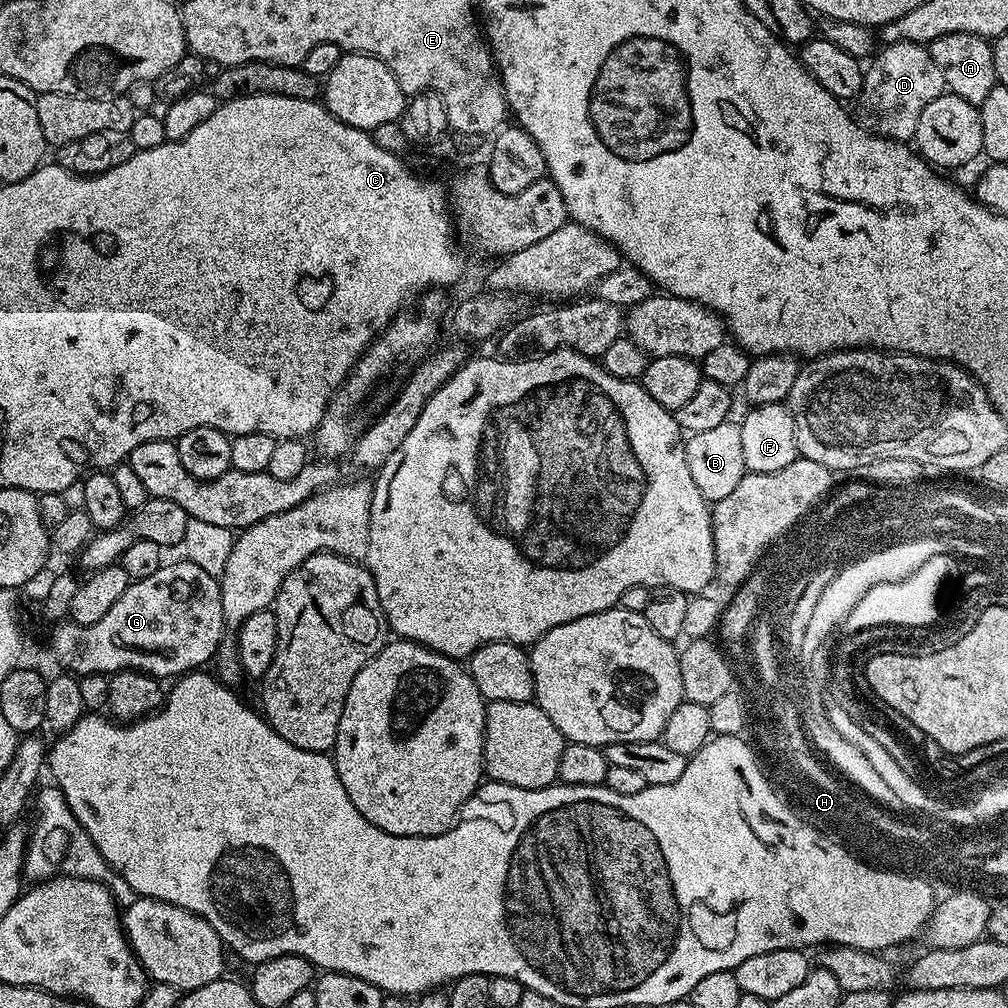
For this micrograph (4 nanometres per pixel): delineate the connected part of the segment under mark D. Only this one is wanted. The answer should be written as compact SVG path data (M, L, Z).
M914 42L883 45L871 57L871 62L872 65L863 69L864 81L858 97L859 123L877 136L901 142L911 141L918 130L922 110L926 110L934 98L945 95L942 70L938 70L934 58L930 58L927 47Z

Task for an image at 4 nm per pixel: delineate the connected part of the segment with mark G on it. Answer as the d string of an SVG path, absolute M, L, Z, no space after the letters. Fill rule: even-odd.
M180 558L177 564L161 564L150 578L133 580L128 585L126 594L110 606L110 611L103 618L98 618L90 626L60 622L52 632L52 652L60 659L61 669L77 677L102 672L145 672L148 676L179 678L185 672L200 670L204 664L215 657L220 648L220 641L225 639L226 625L222 614L222 594L220 581L215 576L206 574L202 566L194 566L187 558Z

